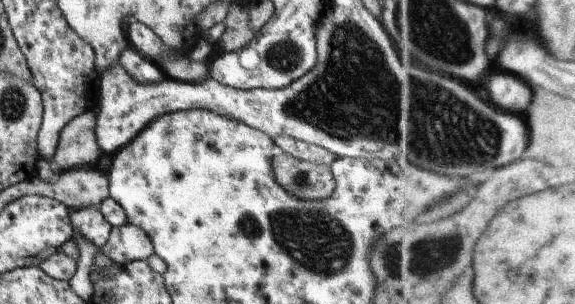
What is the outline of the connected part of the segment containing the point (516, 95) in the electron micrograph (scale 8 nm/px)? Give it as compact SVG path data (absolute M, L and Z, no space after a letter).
M495 72L493 76L489 76L487 84L489 84L489 92L491 92L493 102L497 102L497 106L501 106L501 108L505 108L509 112L523 114L525 106L531 104L533 90L517 74Z

